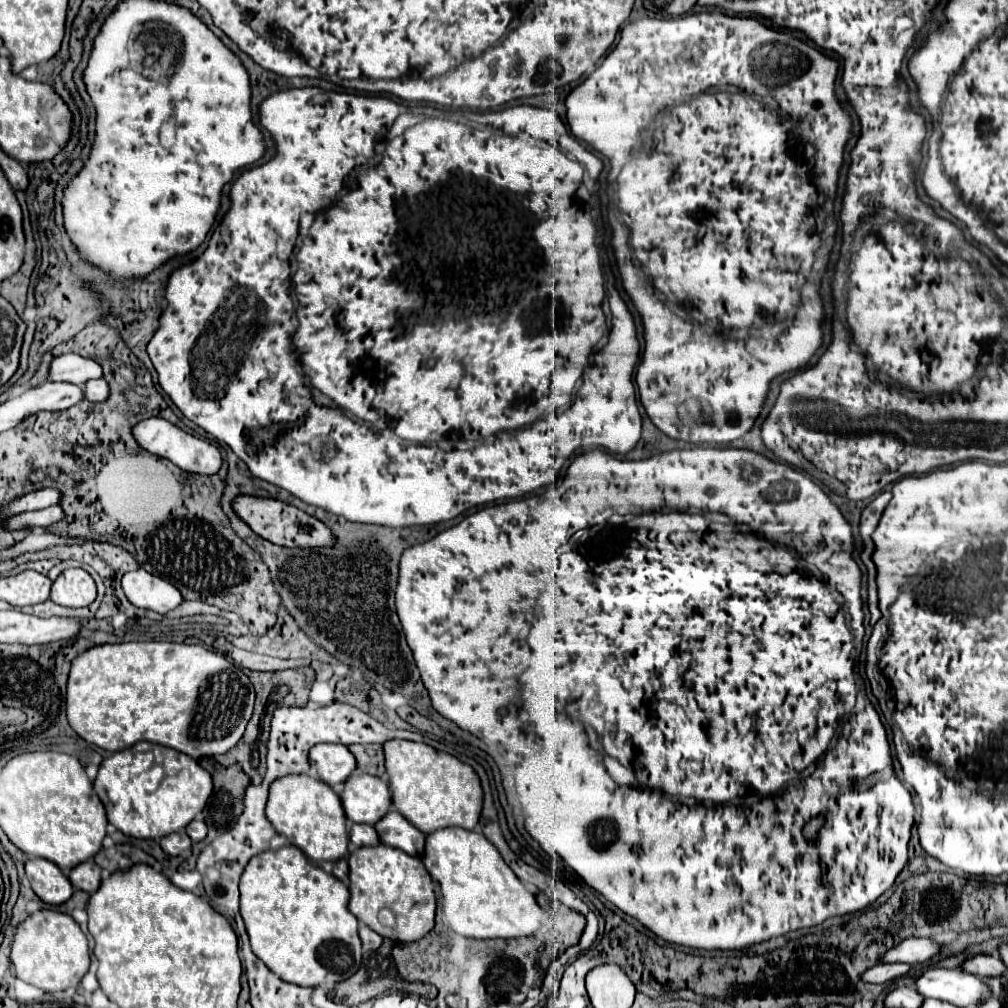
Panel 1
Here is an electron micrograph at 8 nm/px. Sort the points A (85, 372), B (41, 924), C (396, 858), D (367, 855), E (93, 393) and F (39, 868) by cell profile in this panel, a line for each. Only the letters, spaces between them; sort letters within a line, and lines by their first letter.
A
B
C D
E
F

